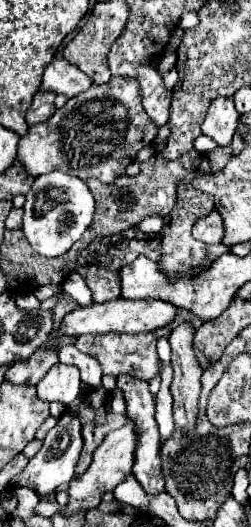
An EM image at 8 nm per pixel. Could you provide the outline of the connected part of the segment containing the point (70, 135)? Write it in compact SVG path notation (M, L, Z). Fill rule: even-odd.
M111 78L107 84L93 84L87 92L69 98L47 122L31 126L19 140L17 162L31 176L63 170L81 180L97 178L111 184L125 174L125 168L135 160L137 152L151 146L157 128L145 114L139 98L139 84L131 78Z

